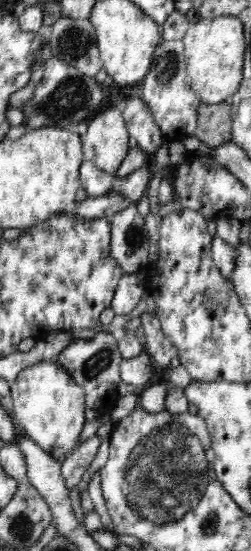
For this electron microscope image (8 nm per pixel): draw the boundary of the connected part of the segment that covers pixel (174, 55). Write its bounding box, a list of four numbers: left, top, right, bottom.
[141,40,203,142]

